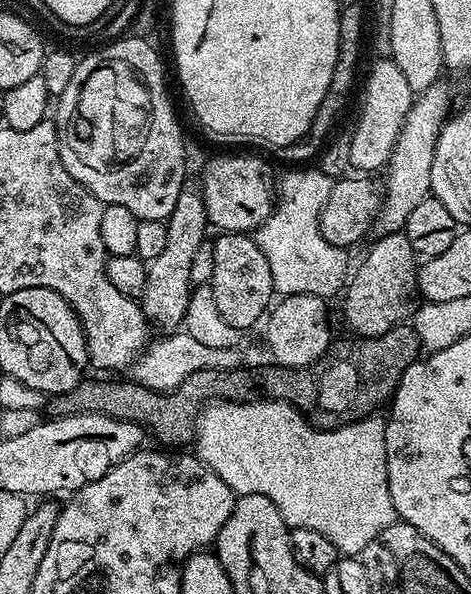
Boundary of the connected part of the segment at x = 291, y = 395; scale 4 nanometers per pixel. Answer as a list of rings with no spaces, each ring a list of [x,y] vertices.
[[[400,325],[381,333],[380,336],[367,338],[348,337],[332,342],[327,352],[315,363],[301,368],[259,367],[254,371],[250,365],[241,366],[233,371],[219,371],[217,368],[203,368],[193,373],[174,391],[154,391],[151,388],[142,387],[132,383],[127,377],[99,377],[103,379],[84,378],[72,391],[63,395],[53,395],[46,400],[45,411],[52,419],[62,419],[65,415],[82,413],[84,415],[104,415],[114,419],[124,419],[143,428],[144,432],[156,435],[163,444],[171,449],[179,449],[182,443],[190,444],[195,437],[195,421],[197,418],[197,406],[208,401],[226,401],[228,403],[255,403],[258,399],[282,399],[284,403],[291,404],[298,411],[303,412],[314,426],[320,429],[334,429],[345,427],[356,419],[365,419],[376,414],[379,406],[386,404],[394,395],[401,377],[409,364],[414,363],[417,355],[411,352],[413,343],[413,331],[410,326]]]

